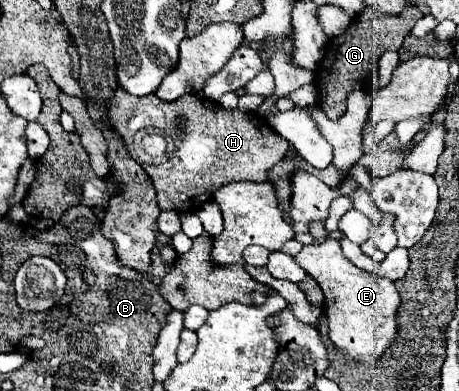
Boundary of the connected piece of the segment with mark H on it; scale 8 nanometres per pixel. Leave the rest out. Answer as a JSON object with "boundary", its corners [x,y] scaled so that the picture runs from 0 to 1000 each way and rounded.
{"boundary":[[[253,223],[244,258],[235,258],[231,279],[235,279],[235,294],[227,299],[227,315],[248,340],[257,340],[257,350],[283,386],[283,402],[301,407],[309,432],[331,458],[336,483],[340,483],[344,529],[353,540],[388,540],[388,545],[427,540],[466,504],[475,478],[501,463],[580,463],[593,427],[606,412],[614,412],[623,386],[632,381],[627,361],[614,355],[584,320],[584,309],[562,299],[558,289],[527,289],[523,279],[497,284],[479,263],[453,258],[444,248],[436,253],[427,243],[401,243],[375,263],[362,263],[362,258],[349,258],[340,243],[288,248],[266,223]]]}

